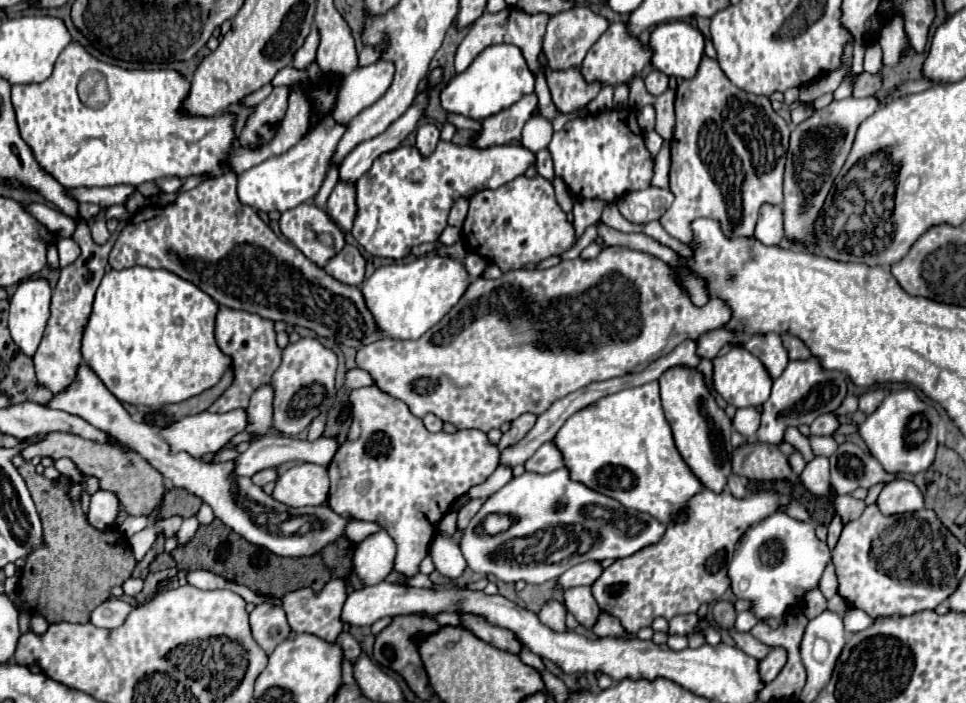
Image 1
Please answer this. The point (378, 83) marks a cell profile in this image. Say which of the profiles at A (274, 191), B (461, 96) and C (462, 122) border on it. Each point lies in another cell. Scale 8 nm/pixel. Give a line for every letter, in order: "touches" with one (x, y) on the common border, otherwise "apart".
A: touches (336, 120)
B: apart
C: apart

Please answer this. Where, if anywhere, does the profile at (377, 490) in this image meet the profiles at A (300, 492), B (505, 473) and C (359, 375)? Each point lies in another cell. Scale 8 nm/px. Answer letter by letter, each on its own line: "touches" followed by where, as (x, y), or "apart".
A: touches (329, 483)
B: touches (484, 481)
C: touches (362, 386)

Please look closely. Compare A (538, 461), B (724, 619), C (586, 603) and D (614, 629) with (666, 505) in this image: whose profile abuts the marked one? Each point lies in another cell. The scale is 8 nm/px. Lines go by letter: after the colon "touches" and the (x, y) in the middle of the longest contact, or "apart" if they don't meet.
A: touches (560, 452)
B: apart
C: apart
D: apart

